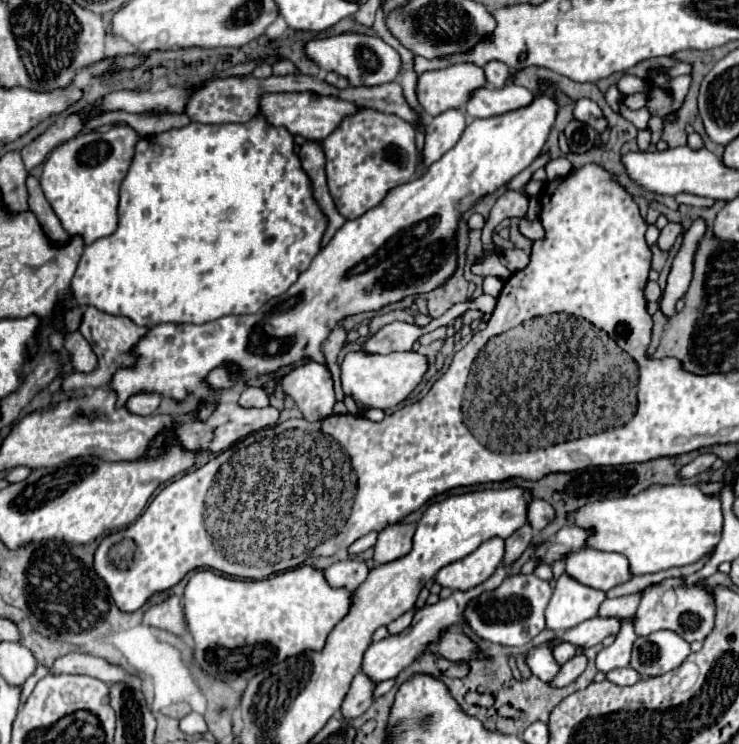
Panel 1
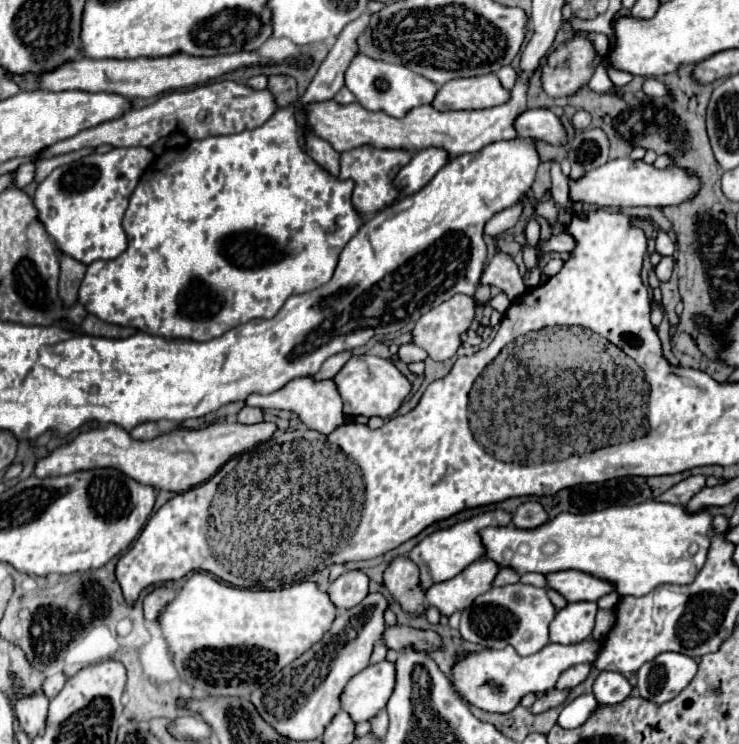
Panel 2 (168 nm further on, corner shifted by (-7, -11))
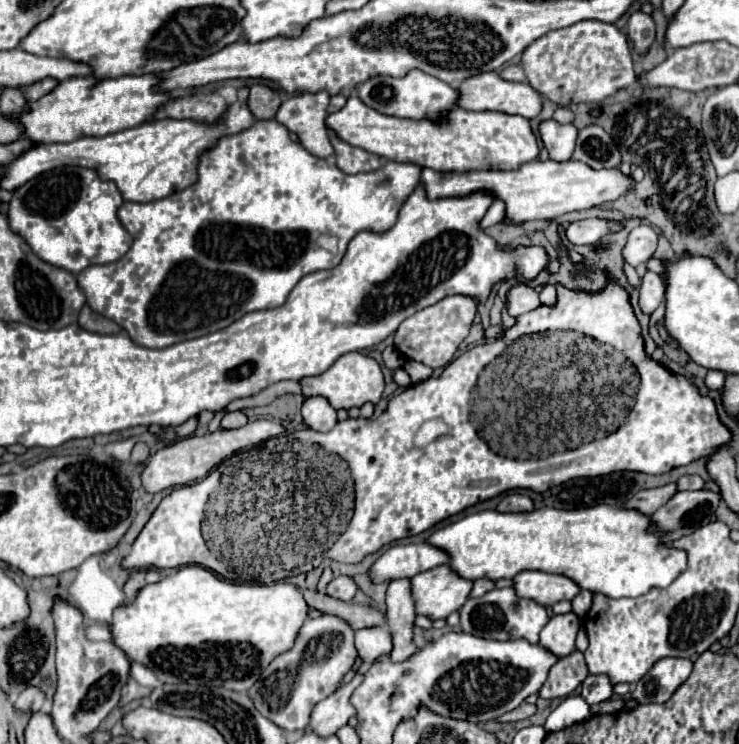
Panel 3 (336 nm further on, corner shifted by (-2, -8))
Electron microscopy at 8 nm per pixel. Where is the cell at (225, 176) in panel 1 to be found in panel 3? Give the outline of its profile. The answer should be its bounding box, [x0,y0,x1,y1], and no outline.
[78,119,422,349]

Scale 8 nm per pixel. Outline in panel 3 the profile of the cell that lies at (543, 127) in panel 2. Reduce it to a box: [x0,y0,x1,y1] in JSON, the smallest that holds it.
[538,119,578,161]

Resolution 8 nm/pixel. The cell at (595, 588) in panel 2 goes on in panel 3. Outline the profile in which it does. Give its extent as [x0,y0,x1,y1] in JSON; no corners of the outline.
[514,571,582,605]

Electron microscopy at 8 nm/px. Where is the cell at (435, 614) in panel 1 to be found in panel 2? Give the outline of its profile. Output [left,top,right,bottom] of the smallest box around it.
[341,660,395,724]

